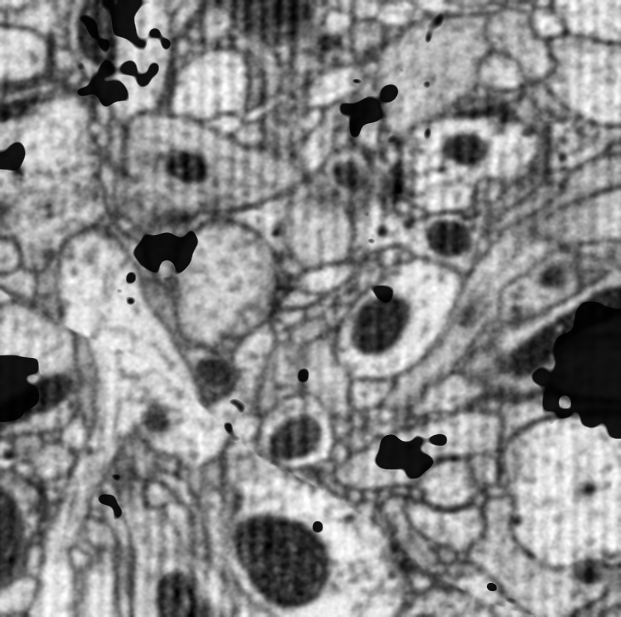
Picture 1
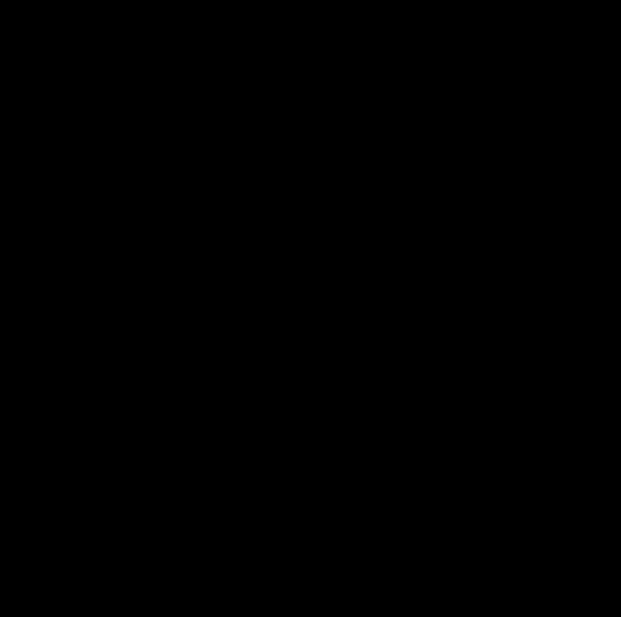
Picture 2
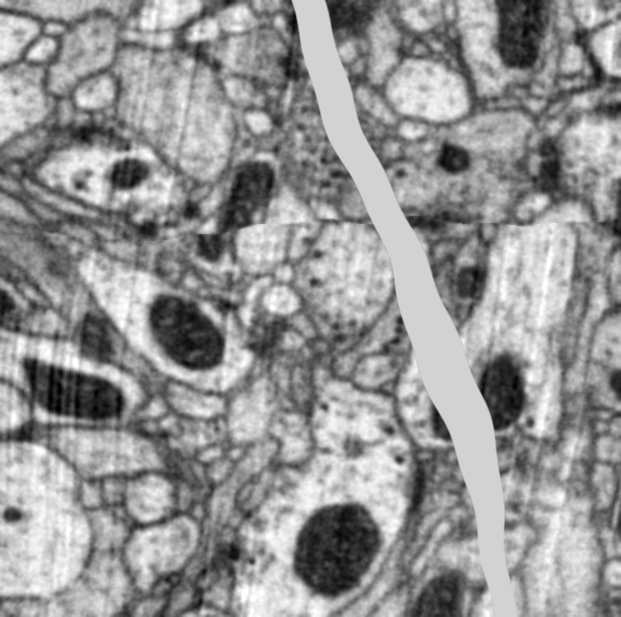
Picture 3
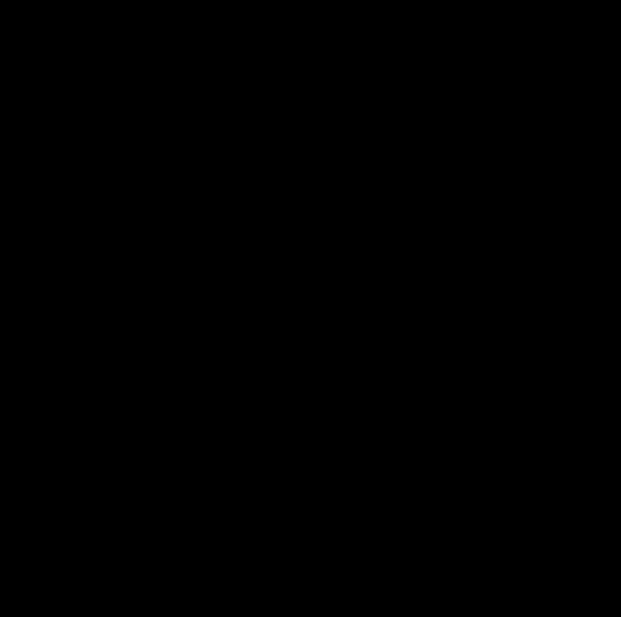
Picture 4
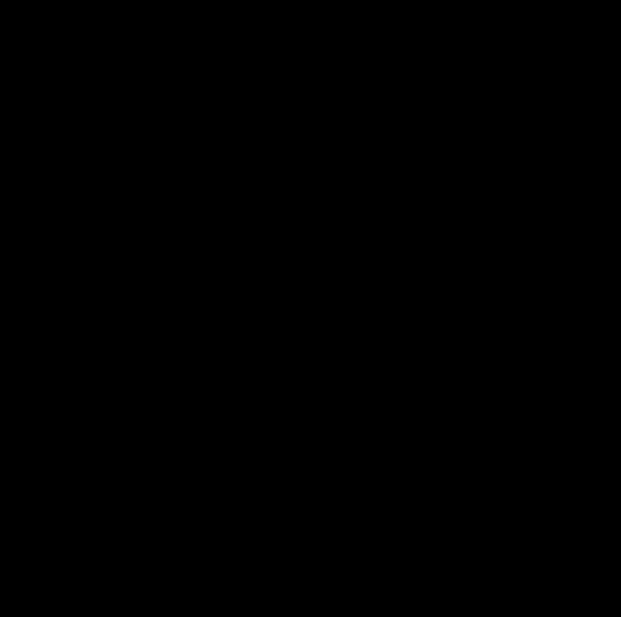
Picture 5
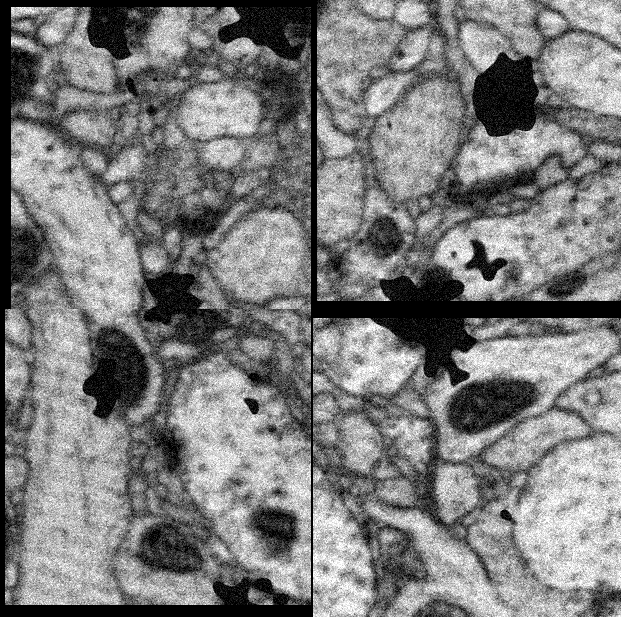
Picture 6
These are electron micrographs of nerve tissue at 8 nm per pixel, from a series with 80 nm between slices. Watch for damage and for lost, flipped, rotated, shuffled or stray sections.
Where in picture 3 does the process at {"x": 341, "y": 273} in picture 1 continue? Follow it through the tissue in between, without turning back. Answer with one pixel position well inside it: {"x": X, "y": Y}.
{"x": 279, "y": 300}

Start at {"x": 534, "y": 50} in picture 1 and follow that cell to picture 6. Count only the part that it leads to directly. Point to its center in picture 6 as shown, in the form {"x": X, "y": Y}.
{"x": 505, "y": 3}

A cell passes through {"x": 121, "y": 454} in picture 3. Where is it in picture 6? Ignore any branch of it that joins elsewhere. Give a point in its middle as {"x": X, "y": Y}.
{"x": 527, "y": 442}

